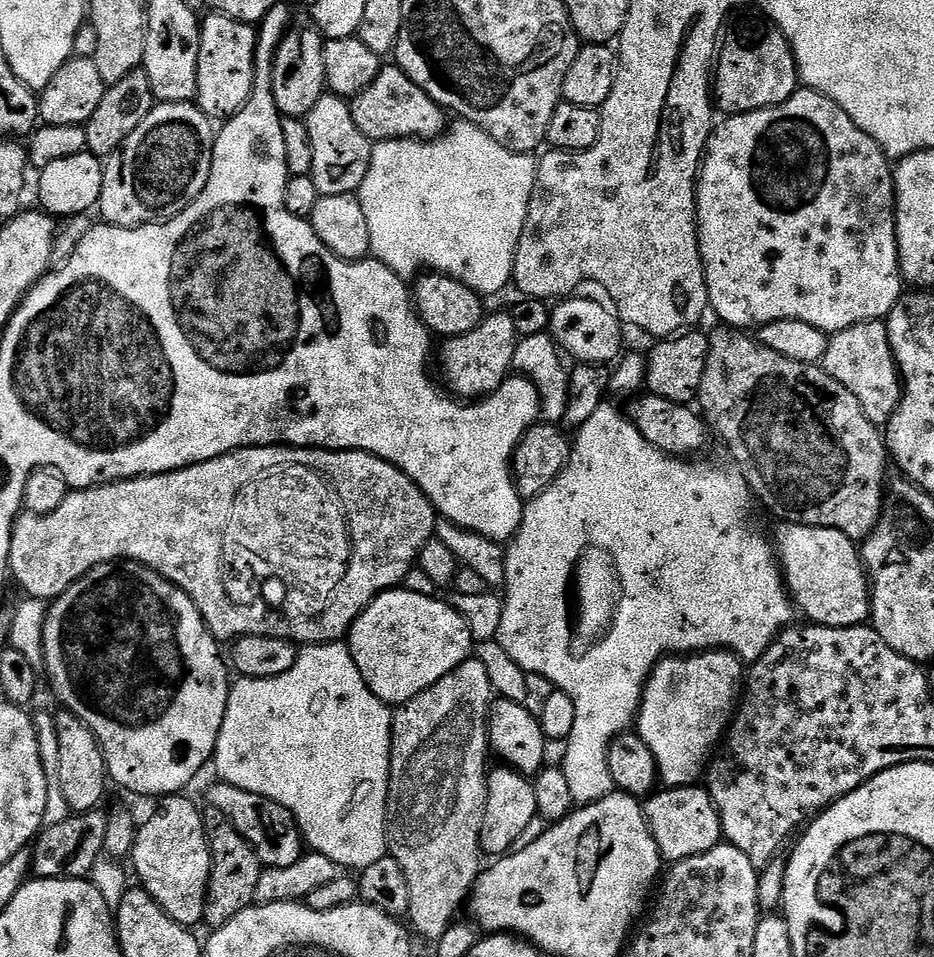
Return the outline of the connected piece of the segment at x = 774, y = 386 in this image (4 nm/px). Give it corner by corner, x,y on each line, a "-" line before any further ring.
723,330
724,332
711,333
708,342
708,357
706,358
706,370
702,374
700,383
700,394
698,397
699,411
706,421
707,427
712,428
728,443
732,456
736,459
735,467
739,475
744,477
748,491
753,497
756,496
773,512
780,522
789,524
805,524
806,526
818,526
819,528
833,528
842,530
851,540
863,542
871,536
876,529
876,523
880,520
880,513
884,511
884,498
886,495
886,479
884,480
884,460
886,464
886,440
881,429
866,418
858,398
842,386
830,374
826,374
823,367
807,364
806,362
794,362
794,358
786,358
786,354
778,354
778,350
770,350
759,339
752,340
747,331
744,330

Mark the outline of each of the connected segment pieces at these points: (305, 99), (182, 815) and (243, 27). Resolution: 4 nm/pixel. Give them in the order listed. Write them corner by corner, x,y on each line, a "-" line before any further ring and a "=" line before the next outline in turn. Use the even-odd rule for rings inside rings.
289,27
278,46
272,63
272,93
281,117
290,120
306,118
318,98
326,95
326,61
322,59
325,37
319,28
=
173,794
165,796
159,801
156,813
145,824
139,825
136,833
136,841
132,847
130,863
136,867
136,876
139,887
144,888
152,895
154,902
162,906
162,910
174,922
178,922
184,928
192,930
204,919
204,907
206,906
206,894
210,882
210,866
212,855
208,845
208,830
204,826
204,813
192,800
187,800
187,795
=
208,14
200,25
198,50
198,90
195,103
209,118
231,118
244,107
252,93
252,79
256,76
257,29
235,16

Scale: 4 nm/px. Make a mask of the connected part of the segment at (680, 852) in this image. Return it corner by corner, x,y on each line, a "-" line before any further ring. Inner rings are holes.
689,786
660,790
647,797
642,807
648,820
648,829
652,832
654,842
658,842
658,850
665,861
694,858
698,854
706,854
706,850
714,850
714,846
722,843
720,815
707,787

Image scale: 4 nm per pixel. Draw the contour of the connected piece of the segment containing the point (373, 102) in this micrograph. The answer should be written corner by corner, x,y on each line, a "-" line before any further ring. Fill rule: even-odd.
399,66
381,67
378,78
366,86
351,101
352,117
362,130
367,140
379,142
381,140
434,140
445,131
445,109
440,107
426,90
421,88
407,76

